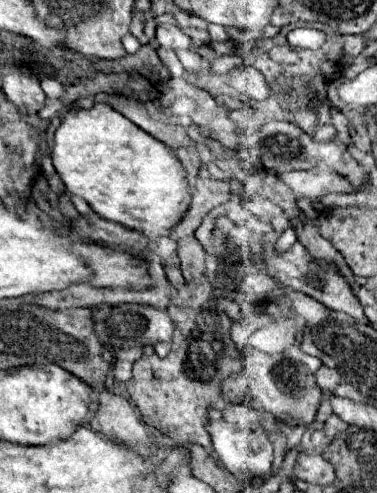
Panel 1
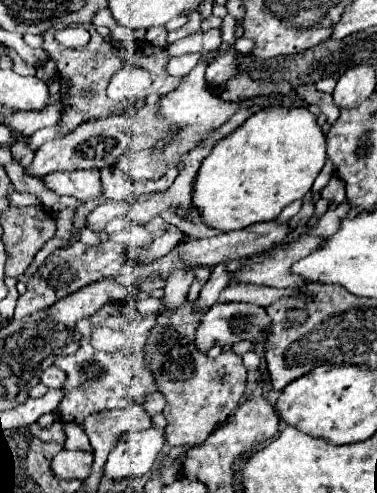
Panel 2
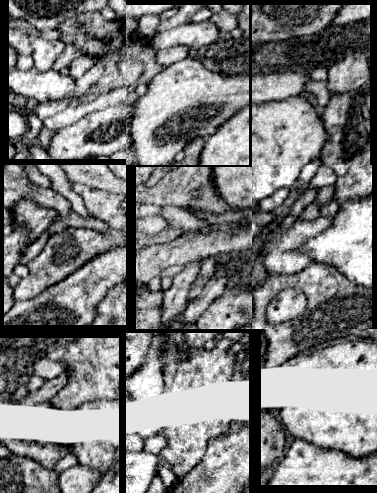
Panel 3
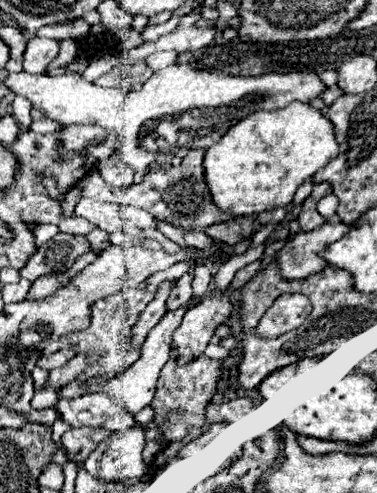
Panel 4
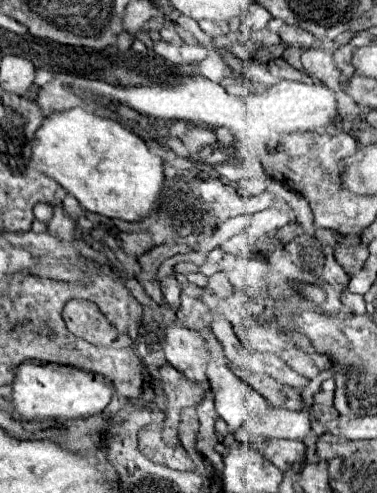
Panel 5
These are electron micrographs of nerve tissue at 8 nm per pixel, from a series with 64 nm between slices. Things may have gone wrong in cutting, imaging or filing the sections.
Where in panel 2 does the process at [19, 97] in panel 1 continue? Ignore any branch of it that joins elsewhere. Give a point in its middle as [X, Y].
[354, 88]

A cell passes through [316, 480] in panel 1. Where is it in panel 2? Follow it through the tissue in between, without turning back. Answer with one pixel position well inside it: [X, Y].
[68, 464]

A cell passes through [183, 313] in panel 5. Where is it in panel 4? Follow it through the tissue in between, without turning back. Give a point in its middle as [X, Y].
[182, 293]

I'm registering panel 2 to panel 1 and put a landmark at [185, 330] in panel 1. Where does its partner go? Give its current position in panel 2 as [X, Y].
[191, 330]

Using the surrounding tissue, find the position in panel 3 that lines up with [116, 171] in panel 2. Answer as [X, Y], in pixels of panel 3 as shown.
[124, 153]

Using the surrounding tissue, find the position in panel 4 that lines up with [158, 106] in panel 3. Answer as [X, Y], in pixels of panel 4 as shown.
[155, 108]

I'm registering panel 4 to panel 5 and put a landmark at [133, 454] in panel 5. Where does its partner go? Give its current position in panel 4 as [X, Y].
[249, 462]

